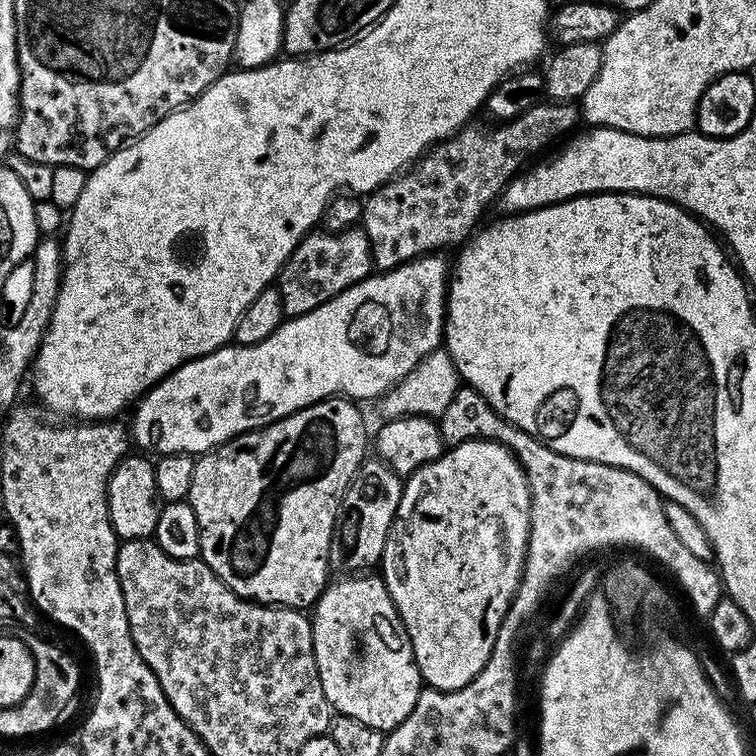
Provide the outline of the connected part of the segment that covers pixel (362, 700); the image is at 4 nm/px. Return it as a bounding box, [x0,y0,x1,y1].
[310,574,422,734]

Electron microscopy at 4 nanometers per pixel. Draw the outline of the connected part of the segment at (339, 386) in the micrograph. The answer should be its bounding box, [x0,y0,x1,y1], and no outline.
[130,254,450,456]

